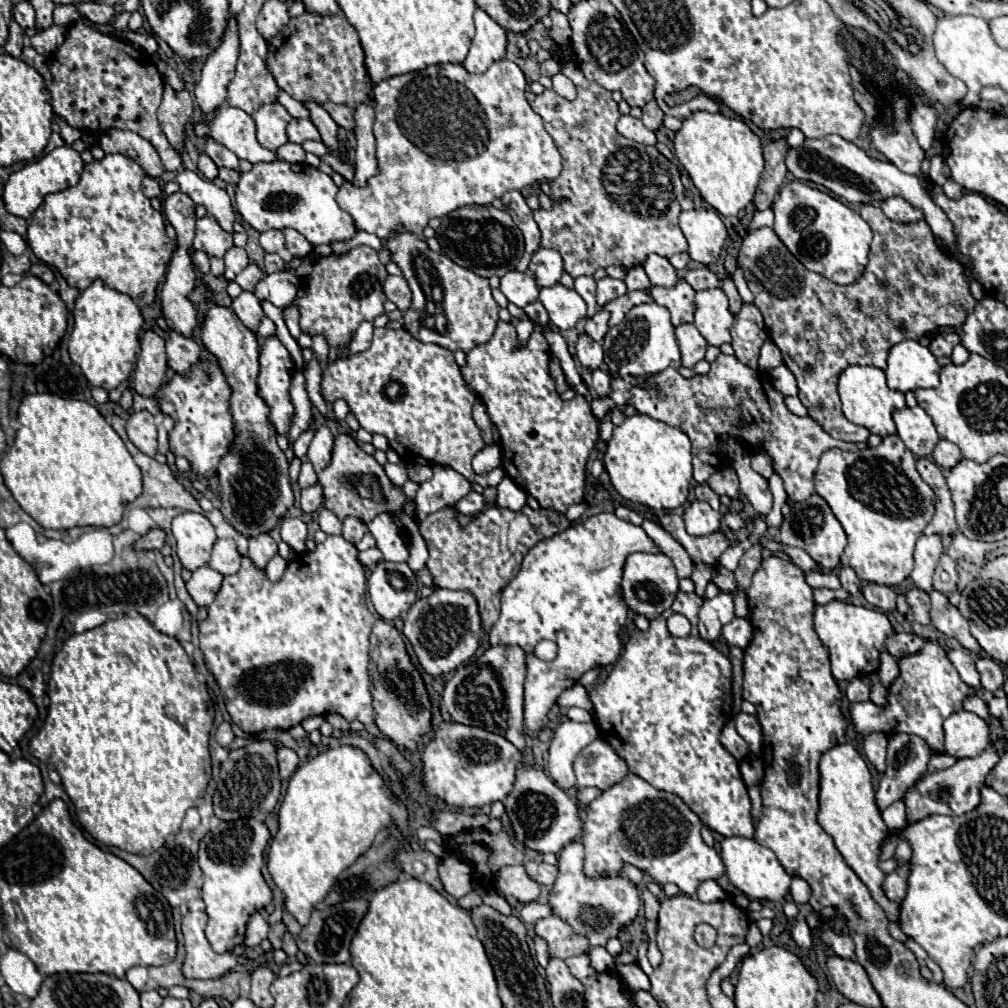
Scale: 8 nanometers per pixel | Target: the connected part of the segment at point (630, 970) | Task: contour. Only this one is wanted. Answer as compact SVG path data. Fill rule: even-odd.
M634 962L634 964L624 964L624 966L616 966L614 972L616 972L616 976L618 976L626 986L630 986L630 988L636 990L636 992L650 988L650 980L648 980L648 976L644 974L644 970L640 968L638 962Z

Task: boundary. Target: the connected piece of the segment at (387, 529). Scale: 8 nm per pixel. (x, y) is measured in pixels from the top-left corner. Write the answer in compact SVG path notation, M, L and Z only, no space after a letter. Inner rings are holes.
M380 512L376 518L368 522L368 530L376 538L376 546L384 554L384 560L390 562L406 562L408 560L408 544L402 540L394 516L390 512Z

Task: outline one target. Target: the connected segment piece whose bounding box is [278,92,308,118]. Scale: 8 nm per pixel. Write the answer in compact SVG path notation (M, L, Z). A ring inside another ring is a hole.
M280 92L278 102L280 102L294 118L306 118L306 116L308 116L308 110L304 110L304 106L302 106L298 100L294 100L290 94L286 94L286 92Z

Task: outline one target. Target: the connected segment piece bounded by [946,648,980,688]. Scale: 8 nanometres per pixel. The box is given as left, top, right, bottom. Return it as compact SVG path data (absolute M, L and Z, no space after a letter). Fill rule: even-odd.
M958 648L958 650L946 650L946 656L948 656L948 660L954 664L954 668L958 670L960 678L962 678L968 686L980 688L980 676L976 674L974 658L972 658L968 652L964 652L962 648Z

